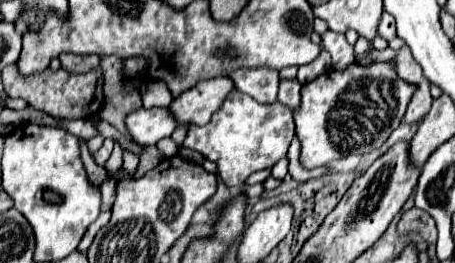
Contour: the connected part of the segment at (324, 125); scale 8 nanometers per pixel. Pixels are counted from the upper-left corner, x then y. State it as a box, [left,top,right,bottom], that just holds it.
[293,63,415,167]

